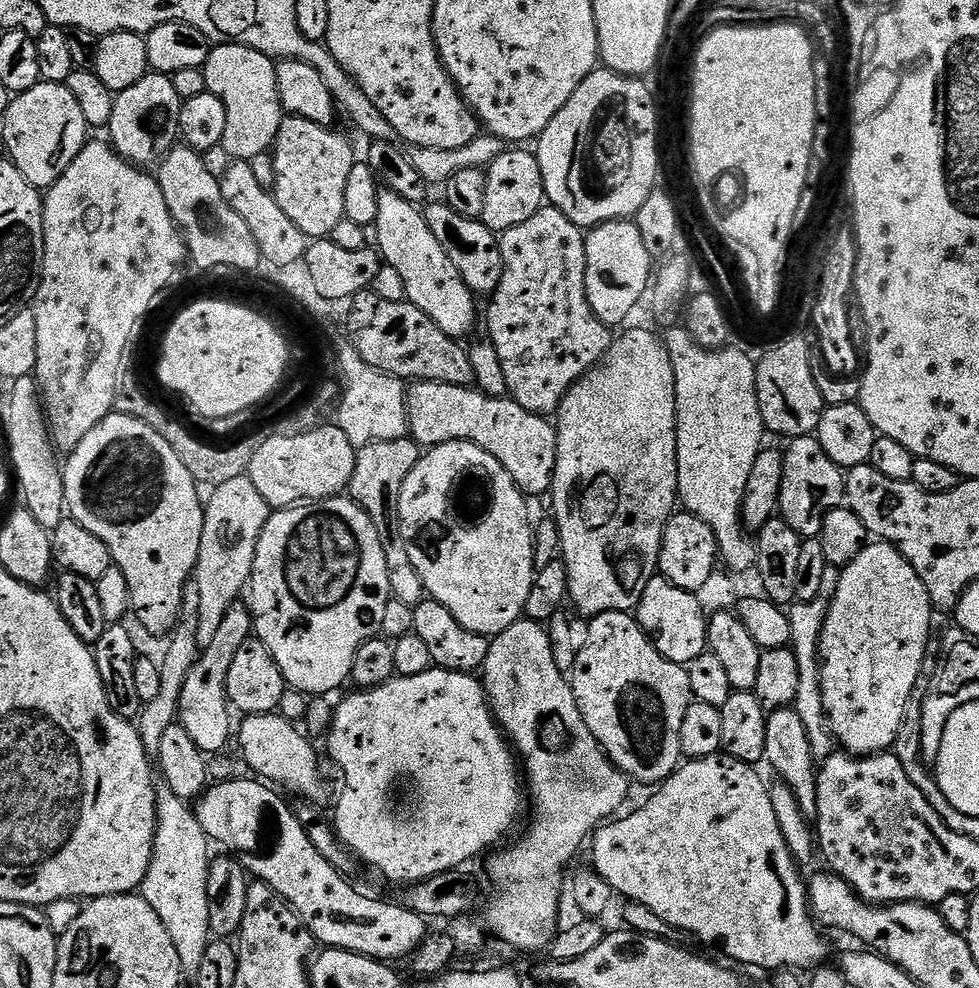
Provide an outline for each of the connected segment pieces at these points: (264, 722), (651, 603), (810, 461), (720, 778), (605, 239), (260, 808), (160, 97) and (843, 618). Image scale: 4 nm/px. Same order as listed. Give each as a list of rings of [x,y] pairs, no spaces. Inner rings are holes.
[[[279,714],[244,716],[241,721],[238,724],[238,740],[240,736],[244,760],[257,772],[253,773],[261,781],[279,786],[285,793],[293,792],[304,800],[320,800],[327,794],[328,788],[320,773],[320,760],[311,742],[296,729],[297,725],[293,721]]]
[[[662,575],[653,576],[646,590],[642,590],[634,615],[662,658],[670,658],[670,662],[686,666],[708,651],[708,617],[704,615],[696,593],[674,586]]]
[[[815,435],[797,436],[791,441],[788,449],[783,449],[784,469],[782,470],[782,484],[780,492],[780,502],[778,509],[779,519],[784,520],[802,538],[819,537],[822,530],[822,522],[826,522],[826,514],[830,510],[841,507],[845,503],[844,499],[844,477],[845,469],[836,465],[835,462],[822,450],[819,440]]]
[[[723,754],[681,763],[680,767],[655,789],[656,796],[650,797],[637,812],[632,812],[629,816],[621,815],[596,829],[590,840],[590,848],[592,844],[590,867],[606,882],[610,882],[613,893],[620,895],[621,892],[625,896],[623,898],[625,901],[650,906],[650,910],[654,910],[654,914],[658,914],[658,918],[662,918],[662,922],[676,929],[677,933],[684,935],[685,932],[686,935],[717,948],[722,955],[729,956],[740,964],[749,964],[752,968],[811,969],[827,961],[824,960],[828,956],[828,944],[823,936],[825,933],[818,927],[808,907],[805,877],[800,877],[801,869],[786,846],[786,838],[782,838],[782,830],[778,830],[778,818],[774,815],[774,802],[770,802],[769,785],[767,783],[764,785],[763,778],[756,771],[753,765]]]
[[[631,219],[611,220],[609,224],[598,224],[587,233],[586,246],[586,294],[592,312],[606,325],[617,326],[636,308],[640,299],[645,299],[654,276],[654,257],[646,250],[646,242],[642,242],[642,234]]]
[[[259,779],[252,780],[224,780],[221,784],[213,783],[206,787],[203,795],[195,801],[194,811],[198,818],[198,826],[208,836],[209,841],[225,844],[233,853],[242,857],[242,863],[249,873],[257,881],[278,895],[291,906],[302,918],[302,922],[310,930],[310,934],[316,939],[317,945],[324,948],[341,948],[354,954],[369,956],[375,960],[385,962],[397,962],[403,958],[411,957],[412,953],[420,947],[420,943],[430,934],[429,921],[420,916],[414,910],[404,907],[403,903],[387,904],[384,900],[375,900],[372,896],[363,896],[352,885],[351,879],[345,878],[314,846],[308,837],[308,828],[298,817],[292,813],[292,808],[283,800],[275,787],[261,782]]]
[[[149,71],[147,76],[143,76],[130,90],[122,90],[116,96],[114,102],[114,114],[110,122],[106,125],[106,132],[109,132],[110,143],[129,164],[137,166],[155,165],[164,159],[168,152],[177,143],[180,136],[180,106],[181,98],[178,90],[174,90],[174,82],[171,76],[163,76],[161,72]]]
[[[869,542],[864,545],[858,558],[844,565],[820,635],[820,693],[824,703],[824,715],[828,717],[828,728],[832,731],[835,743],[843,751],[854,756],[875,756],[893,747],[891,744],[895,742],[896,735],[904,724],[904,715],[908,712],[912,691],[915,690],[916,683],[920,680],[920,671],[924,668],[924,655],[928,652],[928,639],[932,636],[932,616],[934,617],[934,609],[926,586],[922,586],[922,578],[914,574],[914,566],[910,566],[908,559],[893,544]]]

